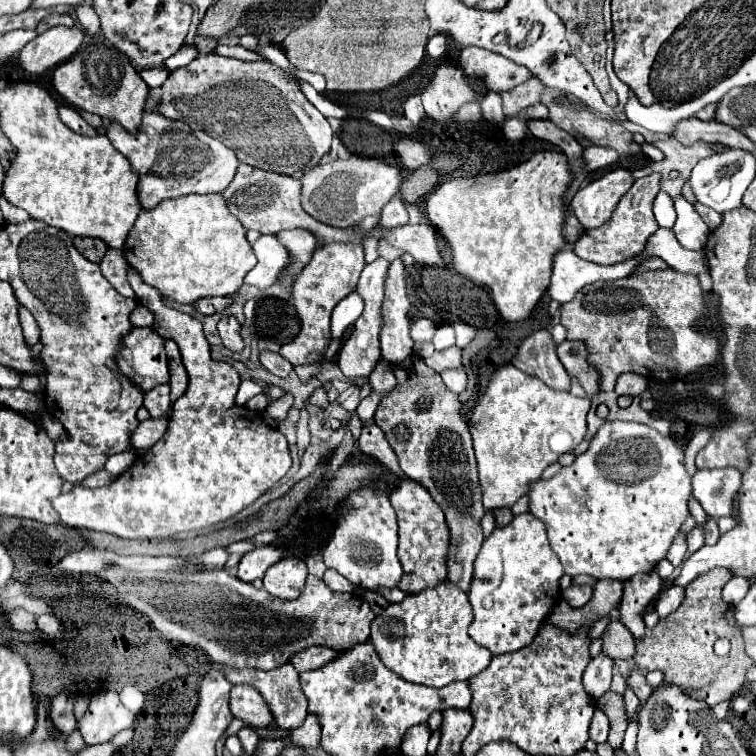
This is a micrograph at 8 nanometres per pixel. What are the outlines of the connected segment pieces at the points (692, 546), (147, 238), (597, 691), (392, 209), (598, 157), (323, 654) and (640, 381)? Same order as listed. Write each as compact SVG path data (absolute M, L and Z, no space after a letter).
M699 525L687 533L687 543L689 543L689 553L695 553L699 547L705 545L705 535Z
M217 193L185 195L159 203L151 213L141 211L127 235L123 255L147 285L177 303L233 295L257 263L247 241L247 231L229 213L223 197Z
M599 653L597 657L591 657L585 675L583 675L583 685L585 691L597 699L603 693L609 691L611 685L611 669L613 669L613 659L607 657L605 653Z
M395 197L395 201L389 201L389 205L383 209L379 225L385 229L395 229L405 225L407 221L409 221L409 215L405 211L405 203L399 197Z
M593 145L593 147L587 147L583 151L583 161L585 161L585 169L587 171L595 171L603 169L603 167L609 167L617 159L619 159L619 155L613 149L607 149L607 147Z
M309 647L309 649L303 649L299 653L295 653L289 663L295 667L295 671L303 673L303 671L311 671L311 669L317 669L317 667L323 667L325 663L329 663L331 659L339 657L341 653L333 651L333 649L327 649L327 647Z
M621 373L617 383L615 383L615 393L617 395L641 395L647 389L647 379L639 377L635 373Z

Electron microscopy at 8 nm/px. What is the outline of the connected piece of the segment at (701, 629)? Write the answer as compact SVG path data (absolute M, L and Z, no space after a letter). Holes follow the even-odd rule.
M719 567L695 577L695 581L687 585L679 609L663 617L653 629L645 631L645 637L637 641L637 653L633 657L639 669L661 669L665 681L679 685L685 693L691 693L691 697L707 701L709 707L731 699L743 687L745 673L753 665L743 649L743 635L733 621L733 611L721 597L721 589L731 577L731 571ZM721 637L731 641L731 651L725 657L719 657L713 651L715 641Z

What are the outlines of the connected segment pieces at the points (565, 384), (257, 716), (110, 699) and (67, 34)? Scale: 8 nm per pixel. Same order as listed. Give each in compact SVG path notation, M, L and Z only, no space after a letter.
M539 329L531 333L519 347L517 357L513 359L517 369L527 371L529 375L541 379L545 385L557 391L569 391L571 377L565 367L559 363L555 353L555 343L547 329Z
M233 685L229 709L231 709L233 717L241 719L249 727L273 725L273 715L267 709L267 701L251 685Z
M103 691L91 697L91 705L85 715L77 721L85 745L97 745L111 741L119 731L129 729L135 715L123 707L117 691Z
M55 25L23 47L19 53L19 63L27 73L41 75L47 69L53 69L55 65L67 61L79 49L83 37L85 33L77 25Z

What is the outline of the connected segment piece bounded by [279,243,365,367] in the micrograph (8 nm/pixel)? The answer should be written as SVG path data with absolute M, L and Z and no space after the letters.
M327 243L317 249L311 261L299 271L293 283L293 299L301 319L301 331L279 351L281 357L285 357L293 367L323 361L331 341L331 311L343 297L355 291L363 267L363 247L359 243Z

